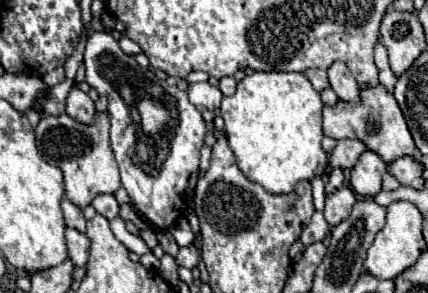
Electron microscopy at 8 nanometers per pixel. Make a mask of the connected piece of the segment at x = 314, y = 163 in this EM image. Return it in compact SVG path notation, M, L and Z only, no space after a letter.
M264 73L244 77L234 95L222 99L222 119L240 171L272 195L292 193L298 181L322 175L328 155L322 151L322 99L304 73Z

